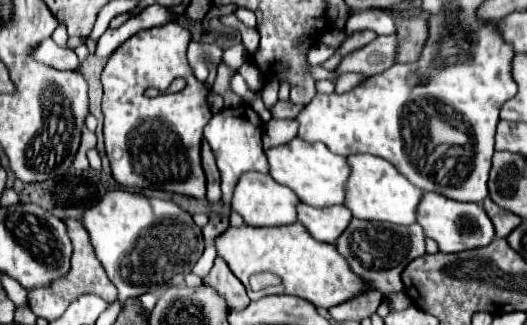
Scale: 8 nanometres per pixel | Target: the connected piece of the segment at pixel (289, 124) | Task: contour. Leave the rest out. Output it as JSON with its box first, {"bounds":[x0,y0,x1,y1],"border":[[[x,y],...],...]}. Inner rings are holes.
{"bounds":[263,120,297,150],"border":[[[269,120],[265,124],[265,132],[263,132],[263,148],[269,150],[273,146],[283,146],[287,142],[291,142],[297,136],[297,120]]]}

